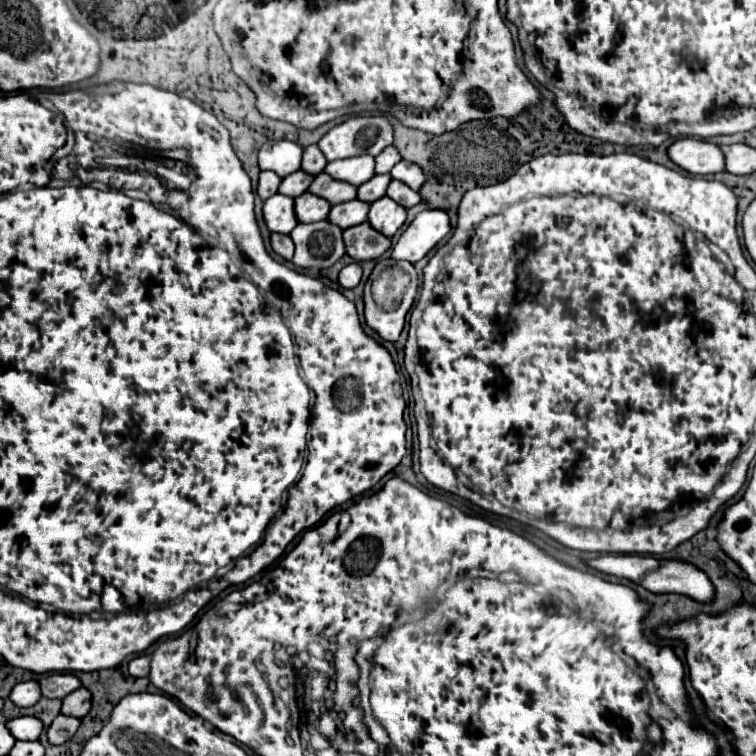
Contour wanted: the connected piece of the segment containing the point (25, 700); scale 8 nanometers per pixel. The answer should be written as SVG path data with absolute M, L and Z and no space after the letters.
M35 680L29 682L19 682L17 686L13 686L13 690L9 692L9 700L19 706L19 708L29 708L33 706L37 700L41 698L41 690L39 684Z

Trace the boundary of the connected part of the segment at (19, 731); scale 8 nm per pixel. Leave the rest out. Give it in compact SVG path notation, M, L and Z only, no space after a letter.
M21 716L21 718L13 718L5 724L9 728L9 732L13 734L15 740L25 740L25 742L33 742L39 738L43 724L37 722L37 718L33 716Z

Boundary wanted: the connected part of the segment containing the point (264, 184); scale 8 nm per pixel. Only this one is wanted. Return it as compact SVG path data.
M261 172L259 174L259 184L257 184L257 194L261 200L267 200L271 198L273 194L277 194L277 188L279 188L279 182L281 178L277 178L275 172Z

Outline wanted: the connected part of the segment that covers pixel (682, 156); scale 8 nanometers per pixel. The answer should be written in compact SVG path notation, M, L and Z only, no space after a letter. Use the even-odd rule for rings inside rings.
M697 138L675 140L669 146L667 156L673 164L683 168L685 172L697 174L697 176L723 172L723 166L725 166L725 158L719 146Z

